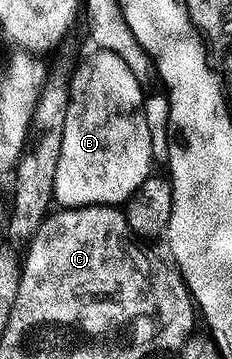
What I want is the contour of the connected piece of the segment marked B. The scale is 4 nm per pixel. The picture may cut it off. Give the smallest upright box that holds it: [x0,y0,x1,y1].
[54,48,155,208]

